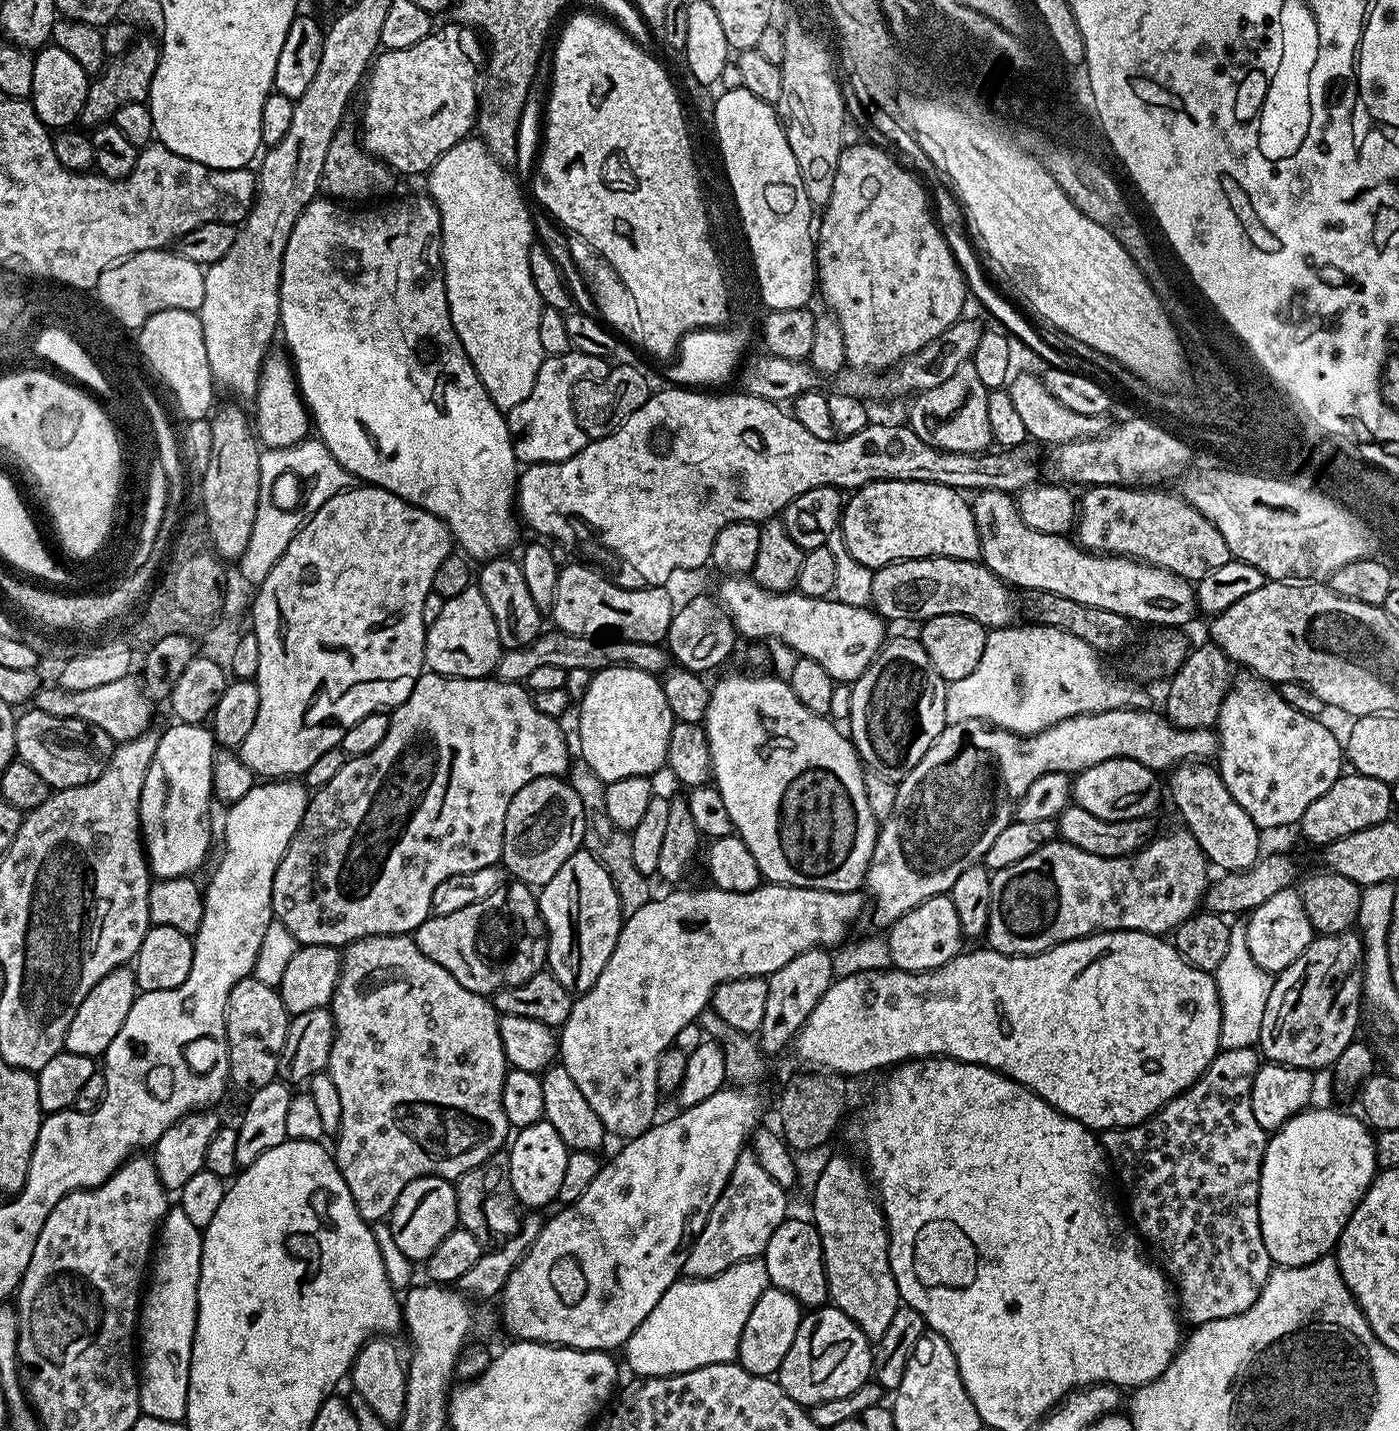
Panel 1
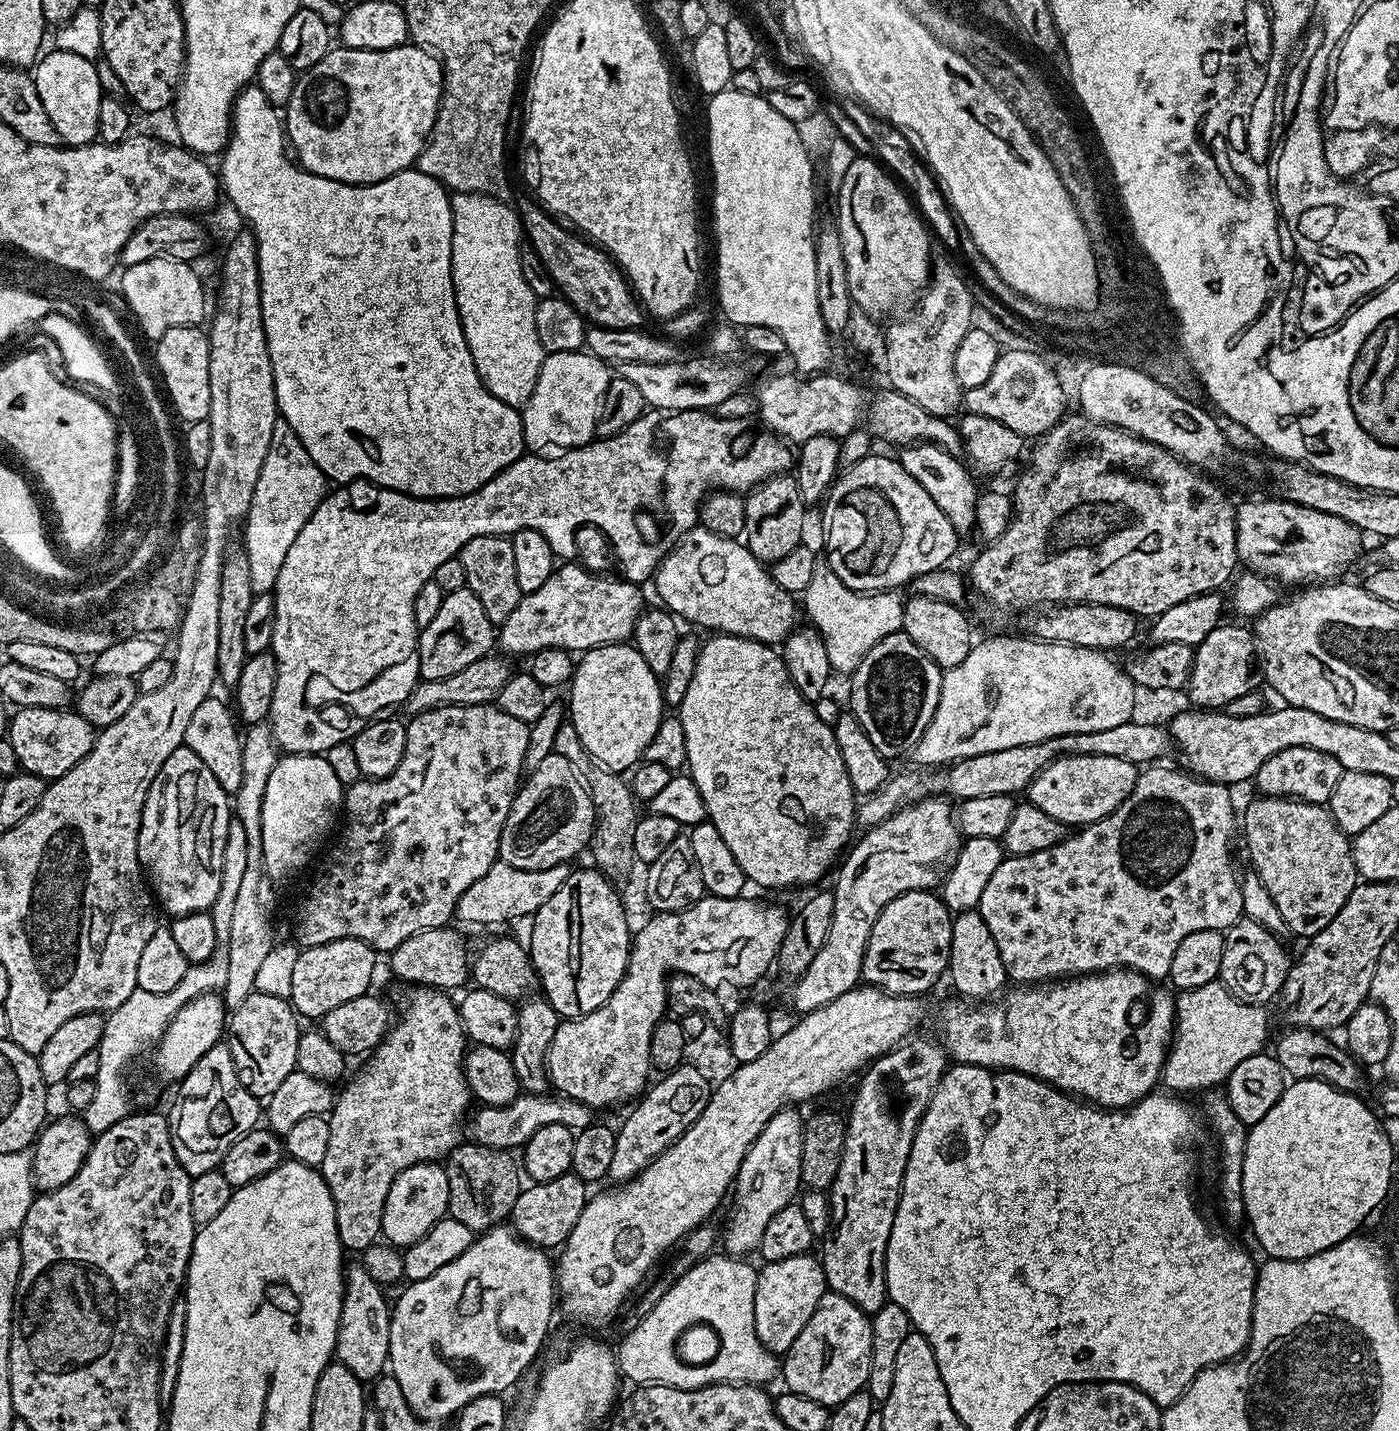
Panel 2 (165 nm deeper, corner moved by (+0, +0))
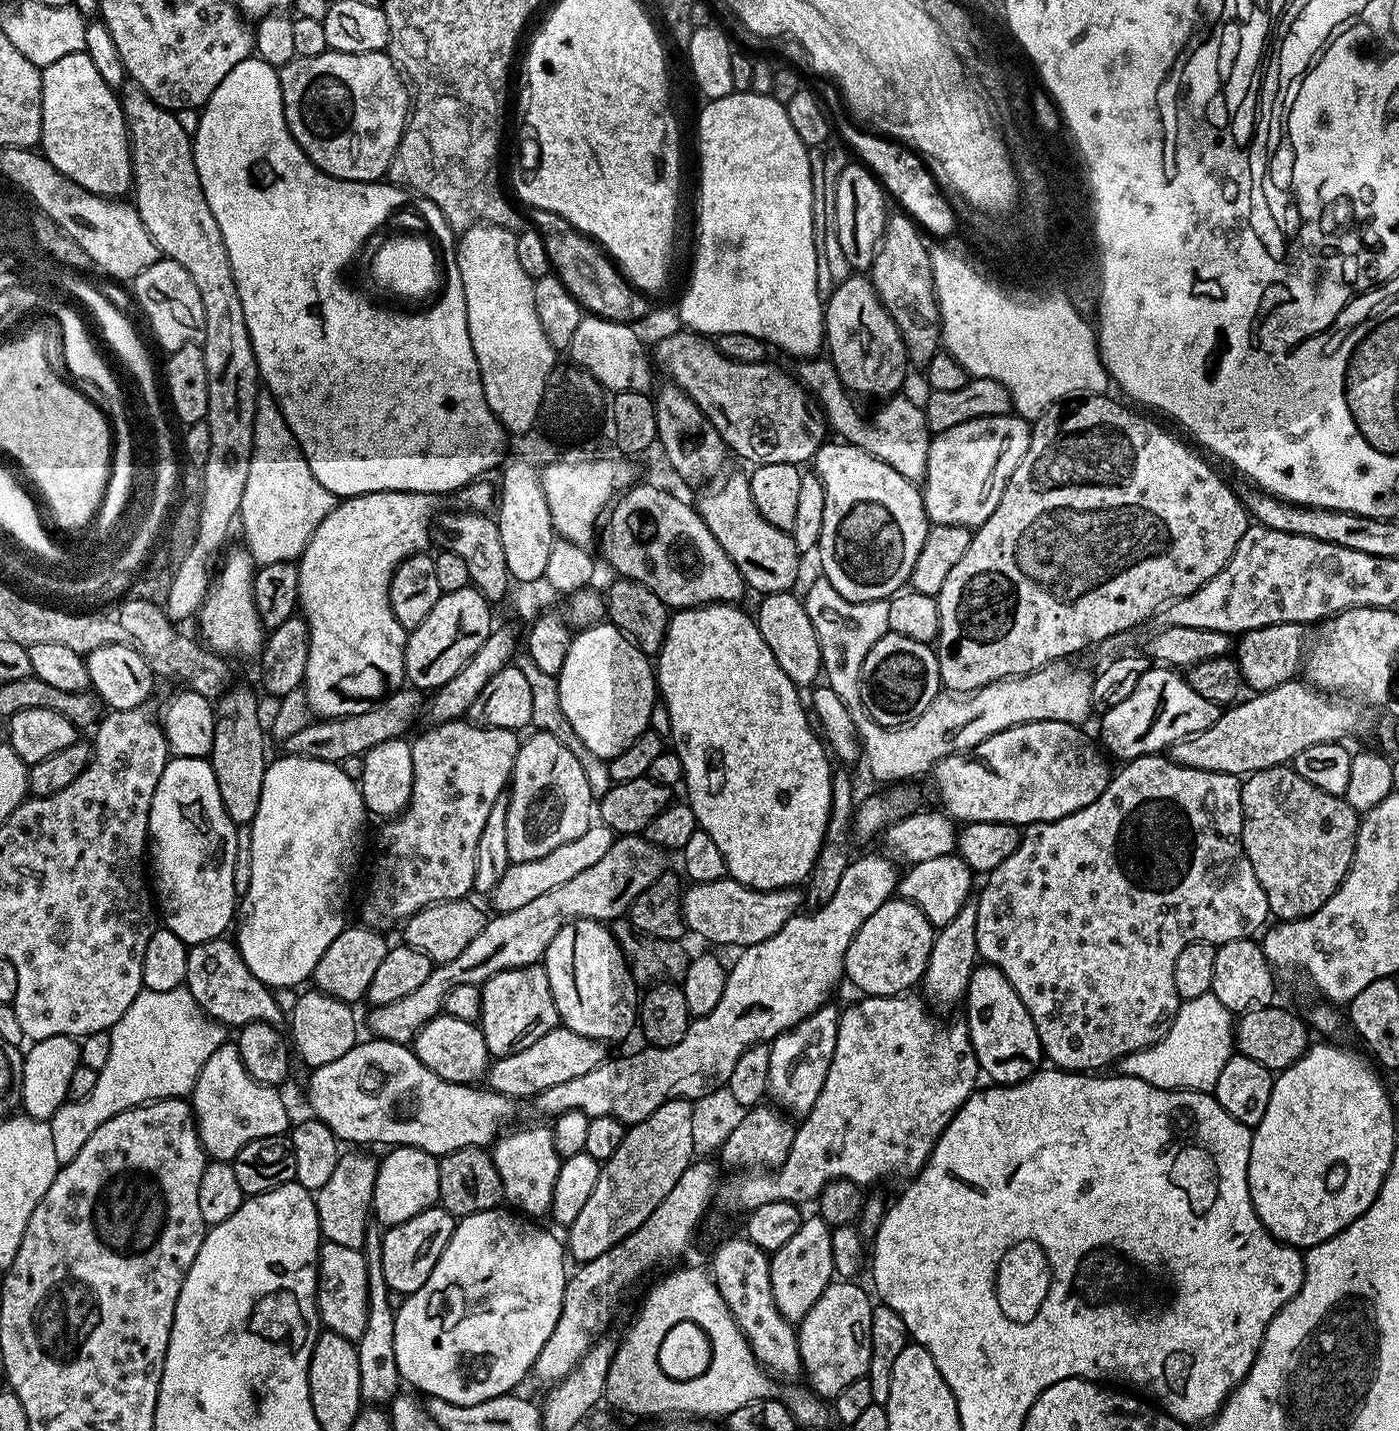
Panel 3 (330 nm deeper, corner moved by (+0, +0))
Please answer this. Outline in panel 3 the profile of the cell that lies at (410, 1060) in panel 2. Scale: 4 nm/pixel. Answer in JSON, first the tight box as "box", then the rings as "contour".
{"box":[316,1150,378,1249],"contour":[[[348,1150],[341,1155],[334,1174],[317,1192],[316,1209],[320,1223],[320,1235],[327,1242],[338,1242],[338,1246],[363,1249],[366,1230],[372,1216],[372,1195],[378,1167],[377,1157],[367,1156],[364,1150]]]}

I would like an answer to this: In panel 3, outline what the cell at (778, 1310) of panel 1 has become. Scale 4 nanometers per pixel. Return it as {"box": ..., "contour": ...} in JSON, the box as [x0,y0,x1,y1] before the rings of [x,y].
{"box":[768,1214,834,1322],"contour":[[[819,1214],[801,1219],[798,1231],[789,1238],[786,1246],[777,1252],[771,1253],[768,1265],[770,1266],[770,1286],[774,1294],[774,1302],[778,1310],[787,1320],[799,1322],[810,1314],[814,1302],[822,1298],[822,1294],[833,1283],[834,1254],[830,1250],[832,1229]]]}

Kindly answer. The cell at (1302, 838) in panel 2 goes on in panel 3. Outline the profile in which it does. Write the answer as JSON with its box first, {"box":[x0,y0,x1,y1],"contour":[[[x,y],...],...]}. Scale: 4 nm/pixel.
{"box":[1240,766,1358,922],"contour":[[[1292,766],[1251,773],[1240,785],[1240,801],[1244,815],[1240,840],[1262,890],[1266,890],[1269,913],[1277,921],[1287,922],[1326,906],[1350,870],[1358,813],[1343,796],[1318,790]]]}

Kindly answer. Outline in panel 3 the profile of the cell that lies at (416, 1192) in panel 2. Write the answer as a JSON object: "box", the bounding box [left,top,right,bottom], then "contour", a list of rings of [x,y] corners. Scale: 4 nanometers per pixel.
{"box":[372,1146,440,1229],"contour":[[[396,1146],[385,1152],[388,1153],[385,1154],[384,1160],[382,1156],[376,1170],[374,1194],[372,1195],[372,1216],[377,1225],[390,1229],[402,1222],[407,1222],[409,1218],[414,1218],[414,1214],[422,1214],[422,1210],[437,1207],[440,1199],[440,1191],[438,1190],[440,1161],[437,1157],[430,1155],[430,1153],[421,1148],[402,1148]]]}

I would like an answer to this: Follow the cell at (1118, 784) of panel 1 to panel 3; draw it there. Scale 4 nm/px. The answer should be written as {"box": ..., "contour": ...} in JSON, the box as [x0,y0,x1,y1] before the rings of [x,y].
{"box":[930,720,1110,826],"contour":[[[1035,720],[1002,730],[969,752],[955,752],[942,758],[930,773],[930,779],[936,783],[936,792],[940,795],[939,807],[956,822],[1006,822],[1027,826],[1054,822],[1090,806],[1090,802],[1097,800],[1102,790],[1106,790],[1110,771],[1104,761],[1105,753],[1084,730],[1062,720]]]}

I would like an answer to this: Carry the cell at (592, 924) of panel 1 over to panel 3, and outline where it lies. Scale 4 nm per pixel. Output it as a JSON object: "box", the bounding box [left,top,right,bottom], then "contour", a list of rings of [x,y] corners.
{"box":[542,918,638,1042],"contour":[[[581,918],[562,925],[546,950],[542,966],[563,1027],[601,1042],[624,1040],[632,1028],[634,1032],[638,1024],[638,985],[607,923]]]}

